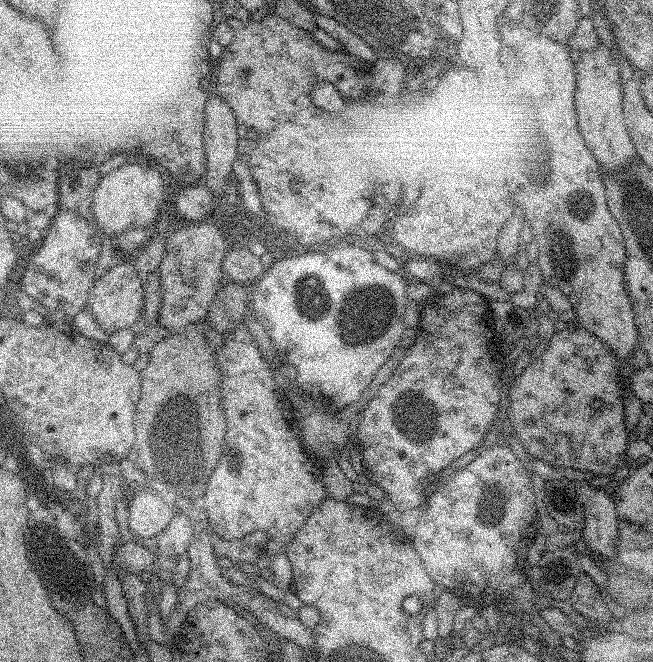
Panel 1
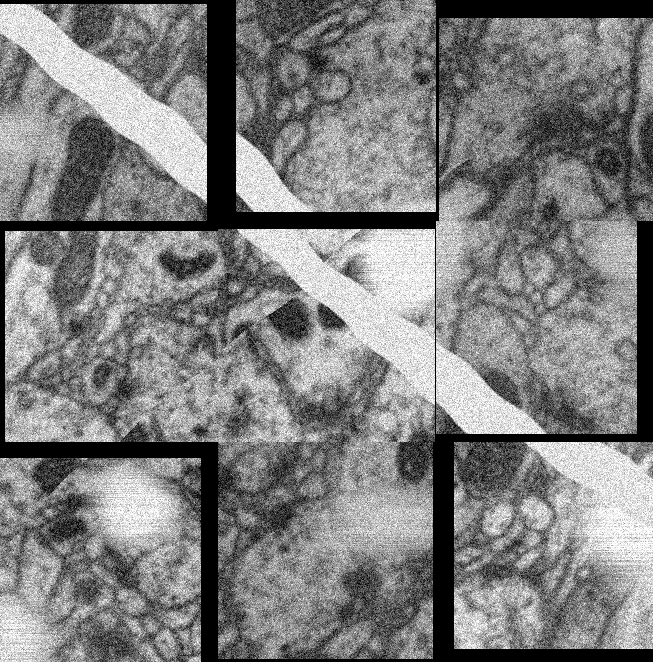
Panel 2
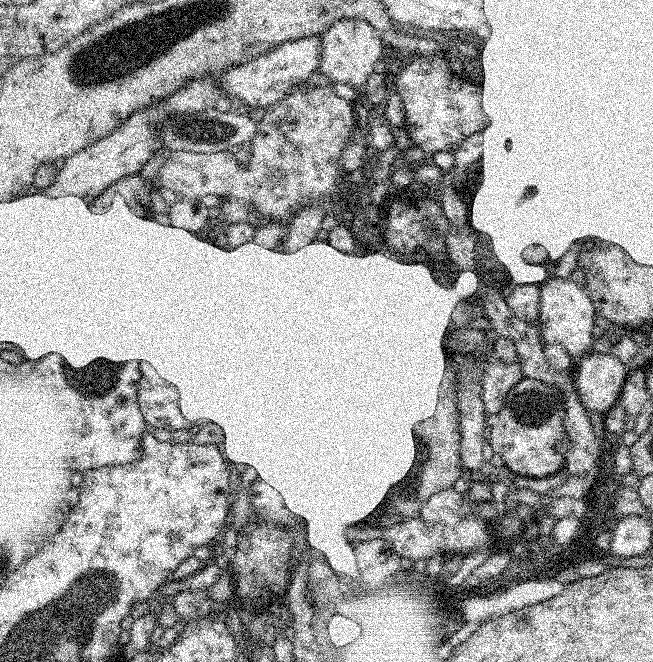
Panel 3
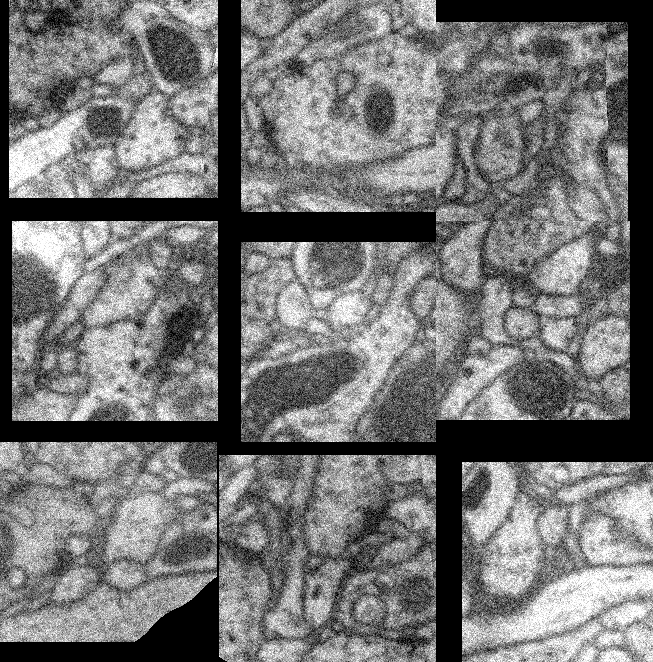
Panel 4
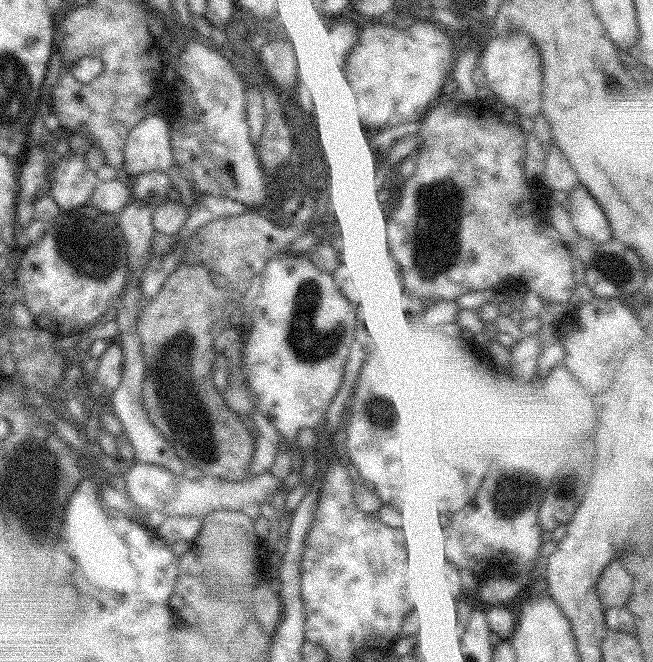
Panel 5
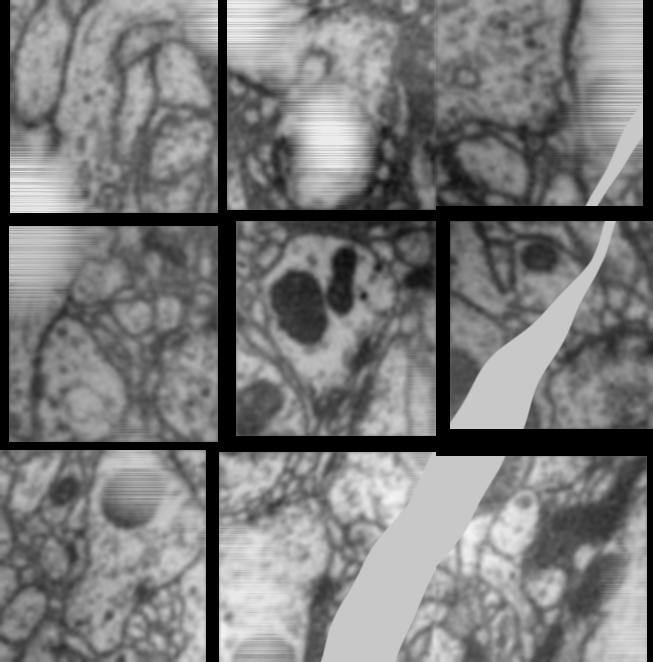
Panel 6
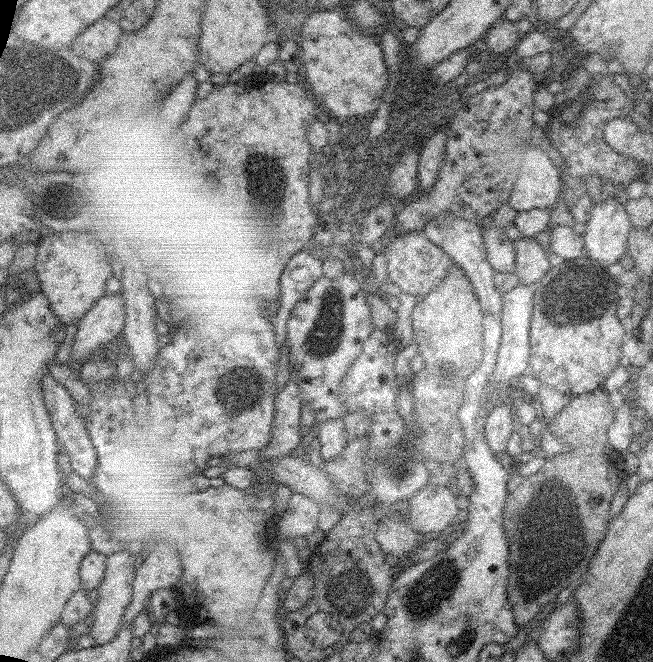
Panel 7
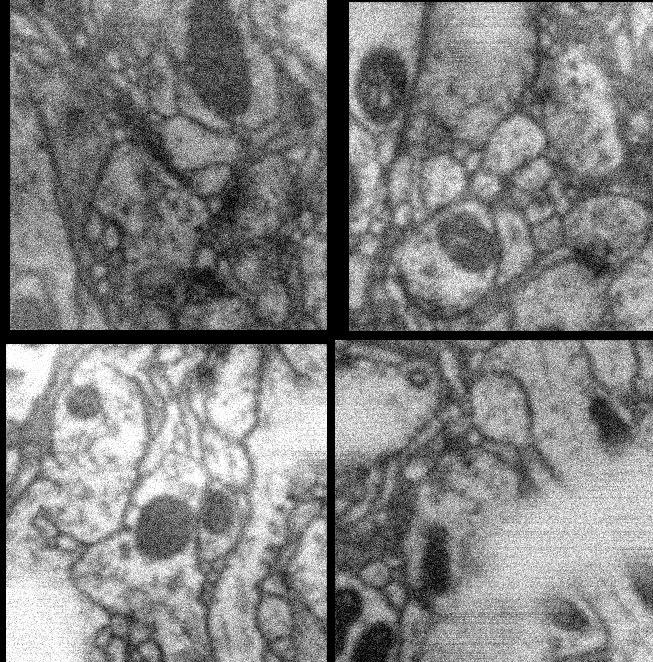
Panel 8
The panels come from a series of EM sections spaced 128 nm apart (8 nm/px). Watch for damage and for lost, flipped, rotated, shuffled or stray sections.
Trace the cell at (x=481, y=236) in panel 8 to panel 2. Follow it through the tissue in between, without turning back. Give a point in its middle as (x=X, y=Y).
(x=541, y=269)

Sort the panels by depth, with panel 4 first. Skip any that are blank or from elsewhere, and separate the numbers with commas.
4, 7, 5, 8, 3, 6, 1, 2

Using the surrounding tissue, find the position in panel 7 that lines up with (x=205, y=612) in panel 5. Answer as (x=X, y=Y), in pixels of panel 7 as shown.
(x=355, y=627)

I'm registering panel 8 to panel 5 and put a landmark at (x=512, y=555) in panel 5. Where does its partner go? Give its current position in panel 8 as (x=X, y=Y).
(x=167, y=587)

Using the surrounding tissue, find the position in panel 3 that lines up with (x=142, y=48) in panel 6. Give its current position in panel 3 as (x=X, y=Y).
(x=343, y=15)

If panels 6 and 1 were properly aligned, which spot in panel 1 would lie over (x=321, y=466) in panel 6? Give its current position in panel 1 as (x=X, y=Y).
(x=315, y=464)

